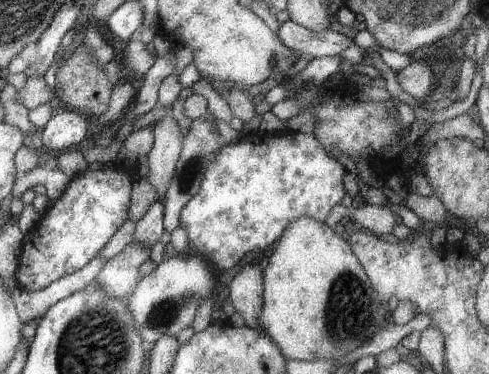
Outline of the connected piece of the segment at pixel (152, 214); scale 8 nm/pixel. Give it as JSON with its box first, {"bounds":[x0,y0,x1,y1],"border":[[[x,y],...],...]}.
{"bounds":[131,201,164,247],"border":[[[153,201],[145,211],[145,214],[136,222],[131,243],[137,243],[142,247],[151,247],[163,232],[162,220],[164,208],[161,201]]]}

